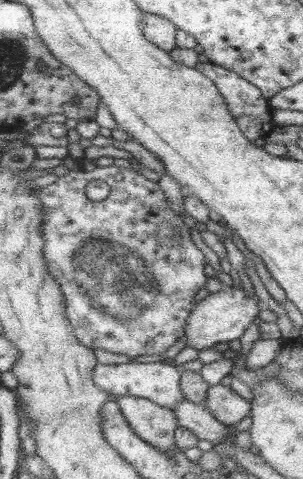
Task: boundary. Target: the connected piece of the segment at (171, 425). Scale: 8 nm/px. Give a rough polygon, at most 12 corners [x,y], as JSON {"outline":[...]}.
{"outline":[[112,395],[140,439],[175,453],[173,410],[143,397]]}

